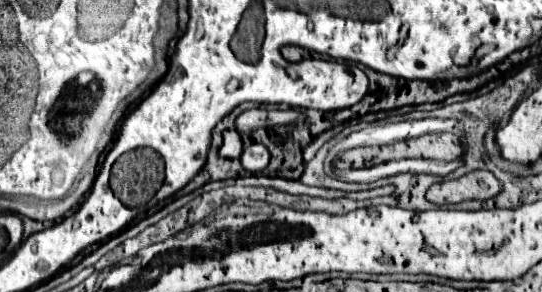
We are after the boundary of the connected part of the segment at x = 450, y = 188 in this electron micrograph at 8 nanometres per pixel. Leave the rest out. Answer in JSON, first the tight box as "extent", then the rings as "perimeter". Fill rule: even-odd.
{"extent":[427,171,503,205],"perimeter":[[[471,171],[461,179],[431,185],[427,191],[427,199],[437,205],[443,205],[443,201],[447,203],[461,203],[467,199],[485,201],[499,195],[501,191],[503,187],[491,171]]]}

